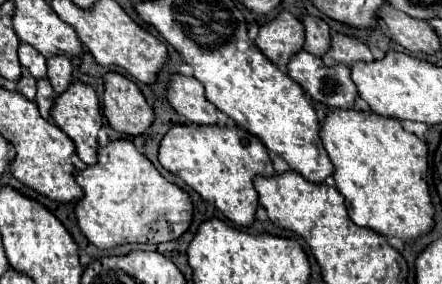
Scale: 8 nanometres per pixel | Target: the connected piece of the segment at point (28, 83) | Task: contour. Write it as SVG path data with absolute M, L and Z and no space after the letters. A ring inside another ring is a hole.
M22 67L20 79L16 81L16 91L20 91L26 99L34 101L34 95L36 95L36 79L28 71L24 71L24 67Z

